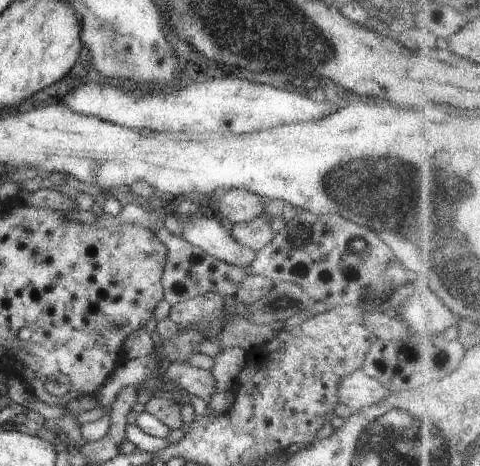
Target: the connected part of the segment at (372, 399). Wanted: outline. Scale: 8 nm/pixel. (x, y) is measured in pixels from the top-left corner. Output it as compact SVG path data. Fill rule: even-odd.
M358 369L344 376L338 384L338 400L351 407L352 412L380 404L392 392L384 388L376 378L366 376Z

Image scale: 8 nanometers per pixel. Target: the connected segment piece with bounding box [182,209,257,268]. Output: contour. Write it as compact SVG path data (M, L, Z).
M202 210L183 220L182 237L193 246L217 260L240 268L248 268L256 259L257 252L239 244L230 230Z

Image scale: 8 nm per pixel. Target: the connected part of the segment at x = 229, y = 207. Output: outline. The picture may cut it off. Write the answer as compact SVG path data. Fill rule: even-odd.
M230 188L220 192L214 199L218 201L218 210L232 223L249 222L264 214L266 199L244 188Z

